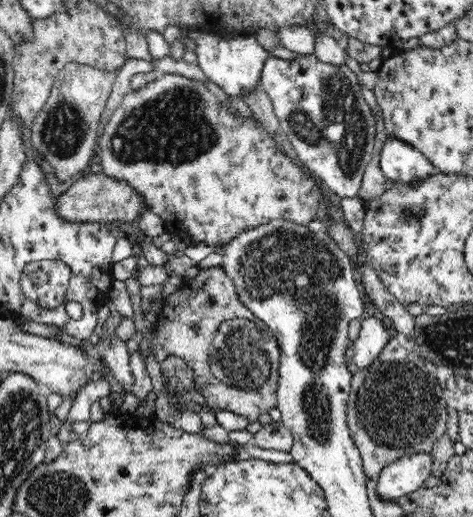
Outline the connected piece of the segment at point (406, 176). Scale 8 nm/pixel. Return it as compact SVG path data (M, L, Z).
M393 136L385 141L379 164L389 182L399 182L403 186L424 182L426 178L434 176L436 171L434 165L419 150Z

